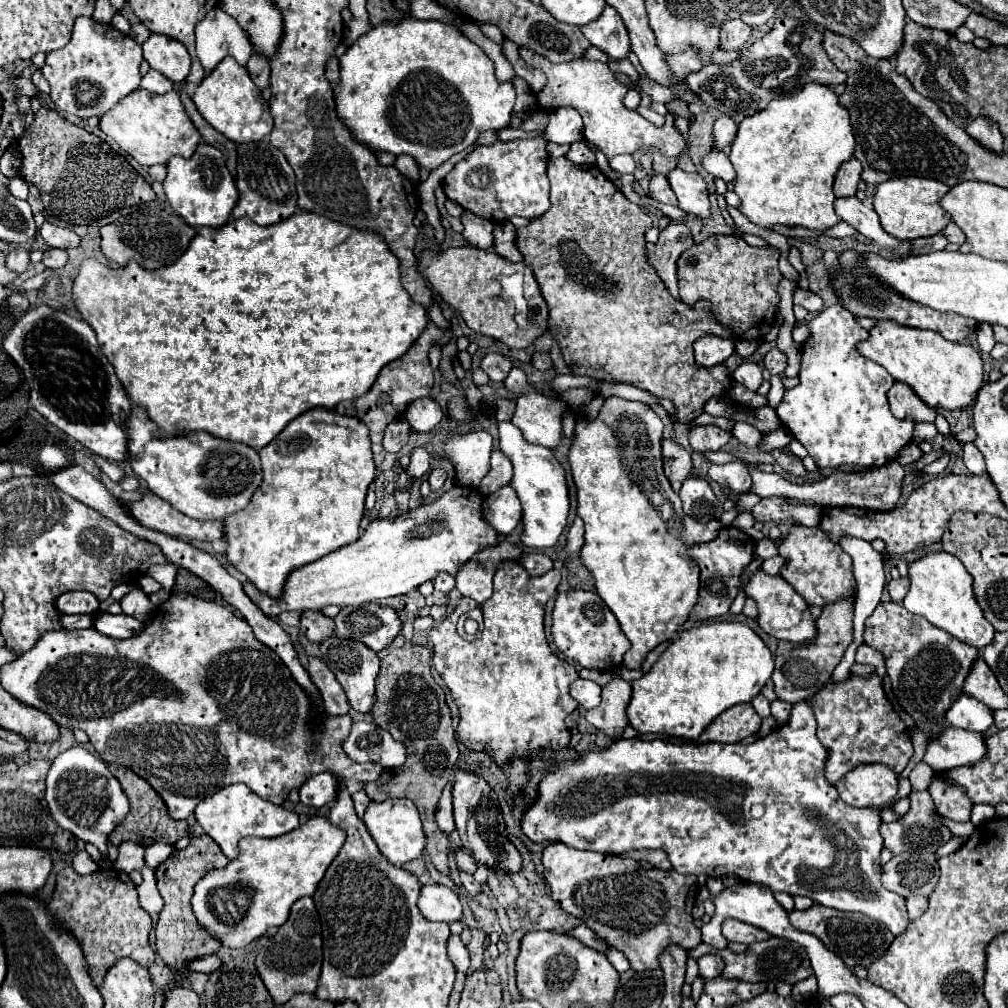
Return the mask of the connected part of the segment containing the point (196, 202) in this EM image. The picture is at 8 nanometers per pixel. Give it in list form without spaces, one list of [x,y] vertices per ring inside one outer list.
[[[201,143],[191,159],[173,157],[167,163],[167,179],[163,181],[167,201],[173,211],[191,227],[221,229],[239,201],[239,191],[225,167],[225,157],[219,149]]]

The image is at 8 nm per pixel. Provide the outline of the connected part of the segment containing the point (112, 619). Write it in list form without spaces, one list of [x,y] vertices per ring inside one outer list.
[[[103,613],[97,617],[95,629],[113,639],[131,639],[131,637],[137,637],[145,629],[145,625],[123,613],[121,615],[105,615]]]

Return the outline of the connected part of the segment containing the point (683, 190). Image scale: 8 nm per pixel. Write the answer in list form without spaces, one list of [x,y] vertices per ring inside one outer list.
[[[681,169],[671,171],[667,177],[671,189],[679,199],[679,209],[695,215],[701,221],[707,221],[711,217],[711,203],[703,177],[699,173],[683,173]]]

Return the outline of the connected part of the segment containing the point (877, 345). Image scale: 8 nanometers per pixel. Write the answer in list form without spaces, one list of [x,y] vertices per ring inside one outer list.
[[[877,321],[869,337],[857,343],[857,353],[885,367],[895,381],[909,385],[929,407],[965,409],[983,385],[983,361],[977,349],[963,343],[951,343],[935,331],[913,329],[895,321]]]

